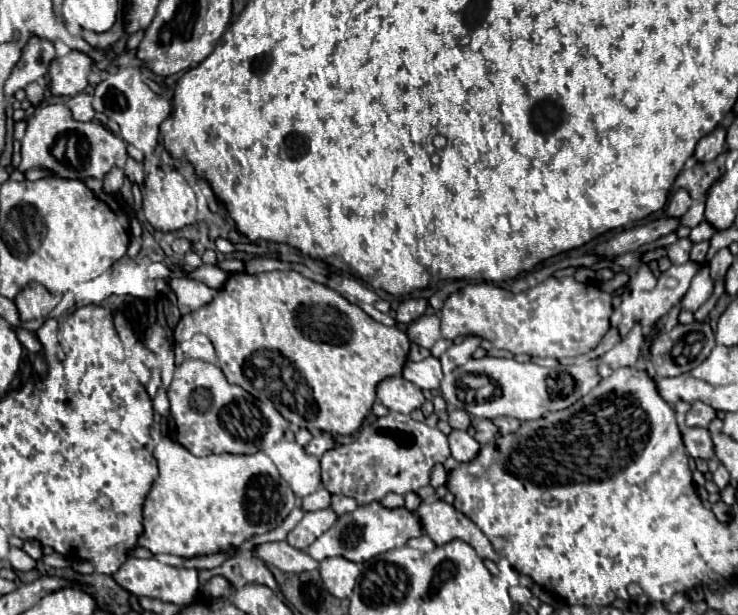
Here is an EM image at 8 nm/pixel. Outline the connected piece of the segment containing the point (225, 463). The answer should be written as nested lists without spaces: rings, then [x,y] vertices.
[[[171,438],[159,440],[153,458],[157,460],[159,476],[145,498],[143,534],[137,538],[137,544],[153,554],[165,552],[193,558],[241,546],[253,534],[277,528],[295,504],[293,490],[281,480],[275,464],[267,458],[263,462],[247,454],[211,454],[197,458]]]

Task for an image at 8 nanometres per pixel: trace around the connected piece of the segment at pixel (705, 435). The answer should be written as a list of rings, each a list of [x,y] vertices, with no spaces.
[[[677,416],[681,434],[683,434],[683,442],[687,448],[687,454],[693,458],[715,458],[715,448],[713,448],[713,440],[709,438],[709,430],[707,428],[689,428],[683,422],[683,416]]]

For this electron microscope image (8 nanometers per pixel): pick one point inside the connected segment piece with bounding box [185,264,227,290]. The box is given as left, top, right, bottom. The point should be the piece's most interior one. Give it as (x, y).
(214, 277)

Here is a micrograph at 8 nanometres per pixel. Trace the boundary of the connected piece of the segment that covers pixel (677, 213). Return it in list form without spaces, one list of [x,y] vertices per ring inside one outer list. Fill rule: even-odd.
[[[677,190],[667,204],[667,216],[681,218],[689,210],[689,206],[691,206],[691,196],[687,194],[687,190]]]

